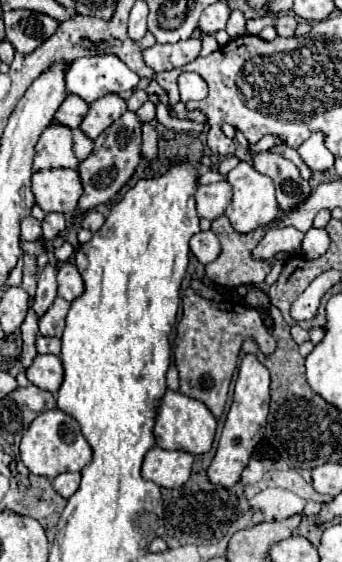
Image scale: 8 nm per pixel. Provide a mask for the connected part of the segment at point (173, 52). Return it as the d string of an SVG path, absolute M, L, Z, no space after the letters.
M188 38L188 40L176 42L176 44L154 44L152 48L144 50L142 54L150 68L154 68L156 72L164 72L164 70L174 70L174 68L186 66L200 54L200 48L202 48L200 38Z

